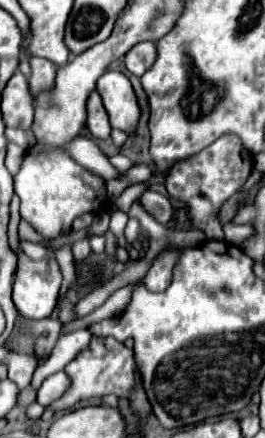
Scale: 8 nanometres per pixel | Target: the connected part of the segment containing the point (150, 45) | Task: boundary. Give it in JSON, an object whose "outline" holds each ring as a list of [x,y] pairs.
{"outline":[[[141,42],[135,44],[127,54],[125,54],[125,66],[131,74],[143,76],[151,64],[155,62],[157,52],[155,52],[155,42]]]}

